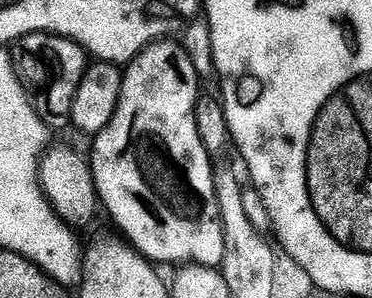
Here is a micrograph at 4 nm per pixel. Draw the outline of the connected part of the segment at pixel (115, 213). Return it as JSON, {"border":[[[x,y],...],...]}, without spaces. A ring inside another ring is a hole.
{"border":[[[159,41],[125,64],[122,92],[112,121],[93,140],[92,170],[101,206],[127,235],[129,246],[158,263],[221,268],[224,229],[216,201],[215,164],[205,151],[197,129],[196,107],[200,96],[198,71],[178,41]]]}

